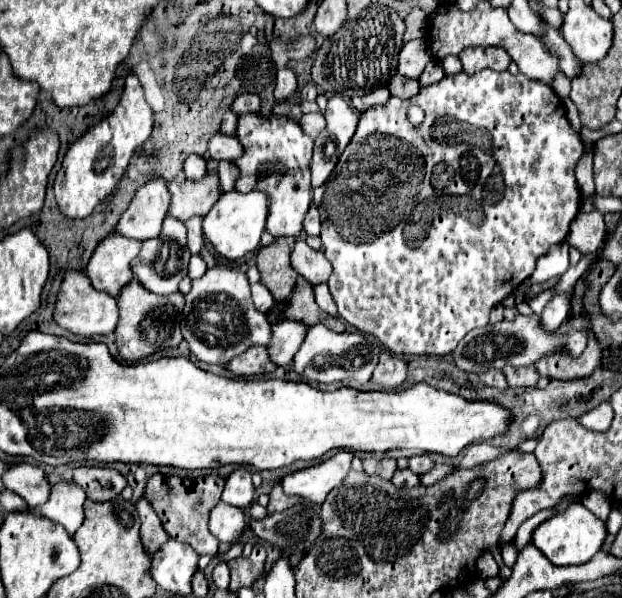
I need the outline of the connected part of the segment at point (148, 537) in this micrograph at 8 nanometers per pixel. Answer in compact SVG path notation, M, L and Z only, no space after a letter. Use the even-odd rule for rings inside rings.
M140 499L136 503L142 527L140 527L140 539L142 539L142 547L144 551L152 557L170 537L160 529L160 519L156 519L156 513L152 511L152 507L148 507L146 499Z

